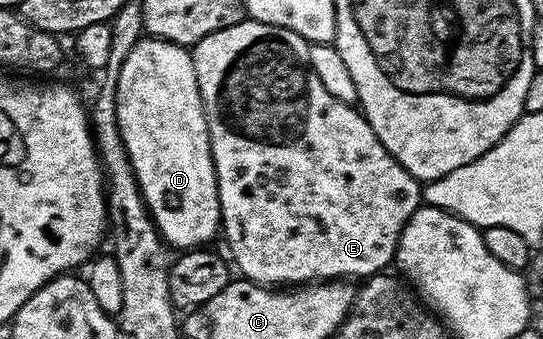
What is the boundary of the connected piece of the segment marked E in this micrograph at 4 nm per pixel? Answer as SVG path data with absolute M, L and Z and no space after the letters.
M245 19L234 27L226 27L222 31L214 31L206 35L190 52L194 71L198 79L198 91L204 104L204 114L208 124L208 138L212 148L212 162L216 168L216 186L220 196L220 220L222 237L228 240L228 249L232 252L231 260L241 269L243 276L249 281L269 287L295 287L317 281L335 281L337 279L367 279L373 273L387 270L396 256L396 244L406 223L422 205L422 185L411 177L393 157L386 147L374 135L370 123L363 112L353 106L342 103L322 87L318 75L310 67L308 54L309 42L299 37L294 31L274 27L270 23Z

